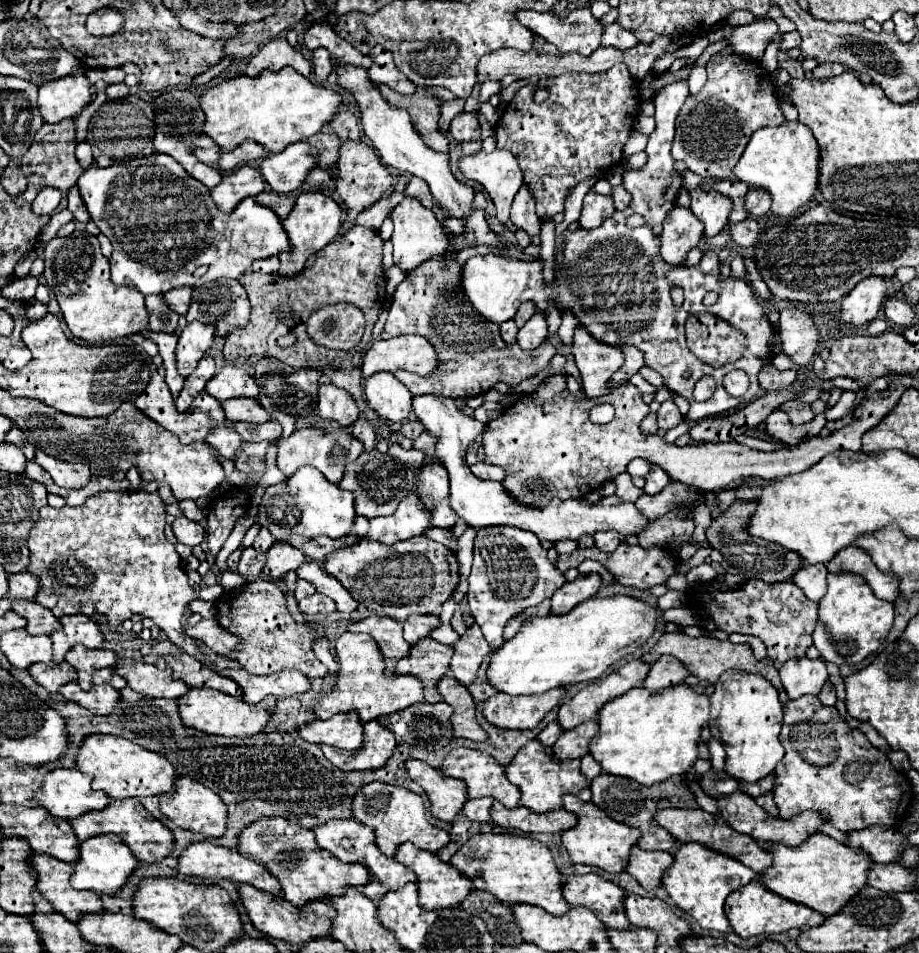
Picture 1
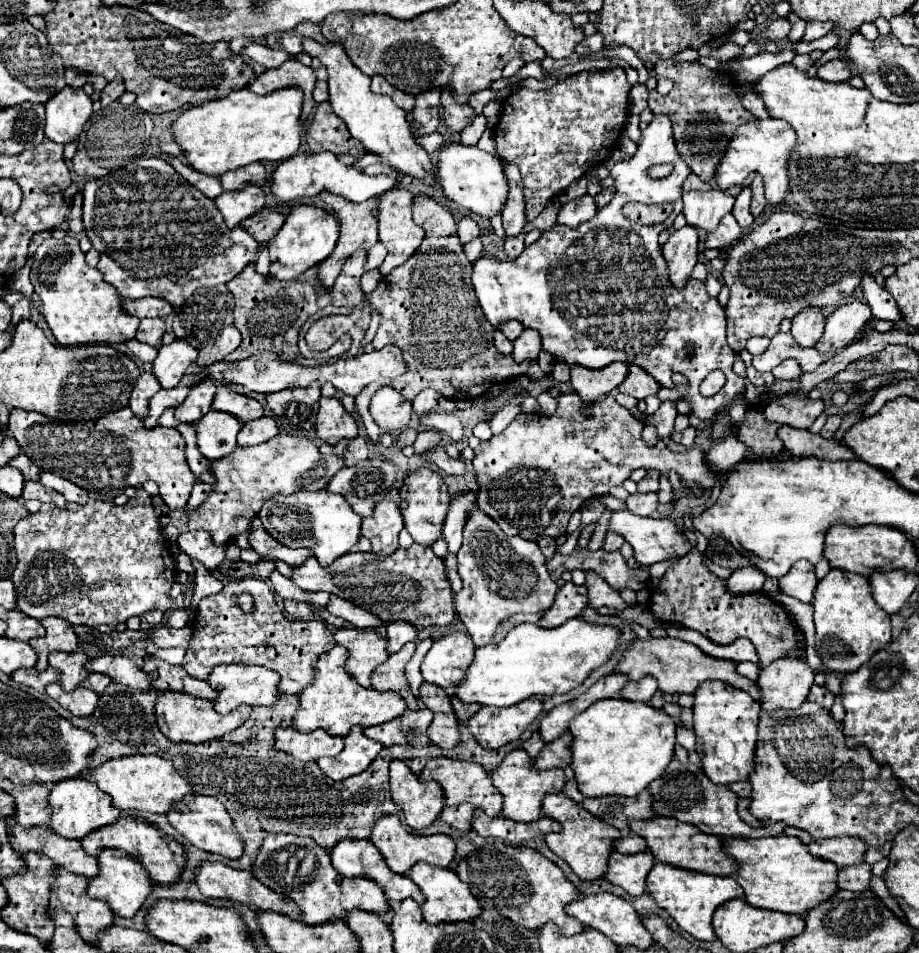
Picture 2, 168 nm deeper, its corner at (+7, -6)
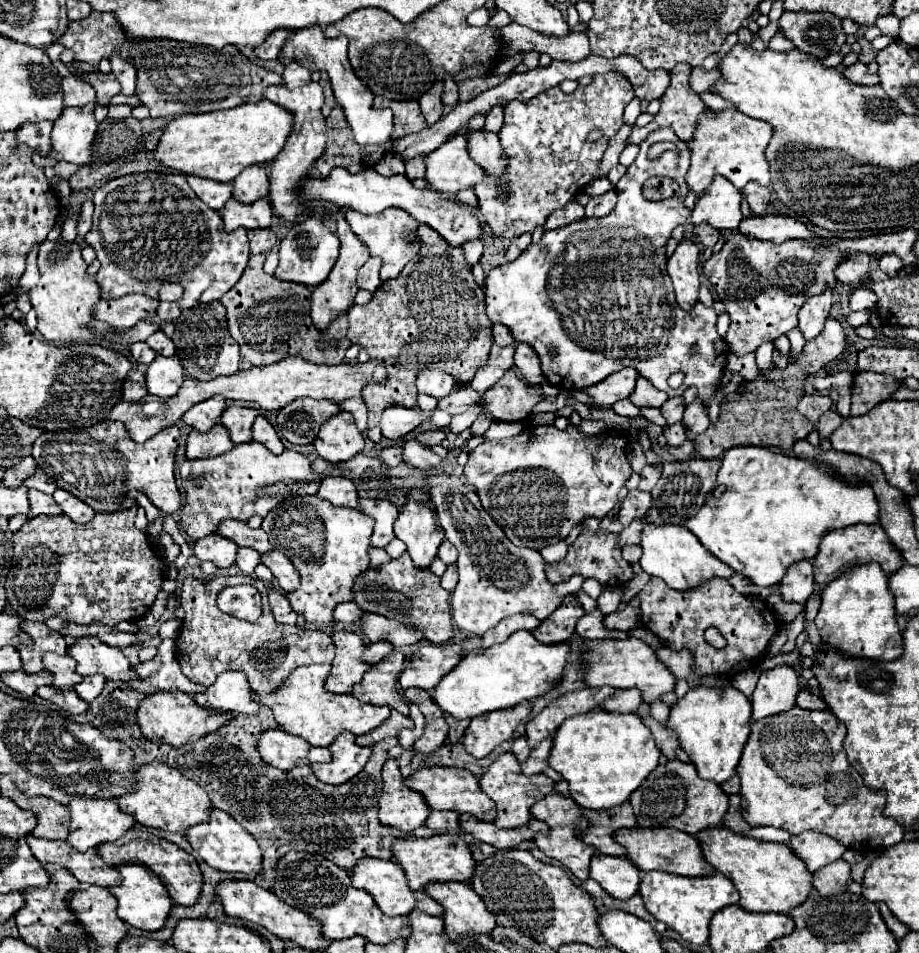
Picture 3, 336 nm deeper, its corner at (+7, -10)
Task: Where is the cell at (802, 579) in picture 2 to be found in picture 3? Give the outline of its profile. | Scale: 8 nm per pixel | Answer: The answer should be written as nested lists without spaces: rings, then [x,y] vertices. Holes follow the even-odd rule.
[[[808,560],[796,562],[786,572],[786,578],[780,582],[780,592],[786,602],[800,602],[804,604],[812,592],[814,592],[814,576],[812,576],[812,564]]]

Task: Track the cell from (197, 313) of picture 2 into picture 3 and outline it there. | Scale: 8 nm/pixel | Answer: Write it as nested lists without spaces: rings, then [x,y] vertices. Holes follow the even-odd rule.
[[[220,300],[198,304],[194,308],[184,310],[178,320],[174,322],[176,332],[172,336],[178,356],[184,362],[184,370],[188,376],[196,380],[210,380],[216,376],[228,376],[238,370],[240,360],[240,346],[238,342],[228,334],[228,322],[226,322],[226,306]]]

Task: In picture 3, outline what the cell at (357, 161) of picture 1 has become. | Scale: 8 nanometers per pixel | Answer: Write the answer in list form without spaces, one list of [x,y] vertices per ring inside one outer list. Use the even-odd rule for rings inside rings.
[[[338,212],[336,214],[336,236],[340,238],[340,256],[338,256],[338,262],[334,264],[334,268],[330,270],[330,276],[320,284],[320,286],[314,286],[312,290],[312,308],[310,308],[310,316],[316,324],[316,328],[326,328],[340,312],[344,312],[352,302],[354,302],[354,296],[356,296],[356,272],[358,268],[370,258],[370,252],[368,248],[362,244],[362,240],[350,230],[346,218],[344,218],[344,212]]]

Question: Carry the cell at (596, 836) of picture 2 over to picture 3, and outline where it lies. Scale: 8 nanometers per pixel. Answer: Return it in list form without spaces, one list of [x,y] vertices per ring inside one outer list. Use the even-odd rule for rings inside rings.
[[[550,792],[546,798],[542,798],[540,802],[536,802],[536,806],[530,808],[532,816],[546,822],[550,826],[550,834],[538,834],[534,836],[536,846],[550,858],[560,860],[578,880],[588,880],[588,870],[590,870],[590,860],[592,856],[598,852],[594,846],[586,844],[578,834],[586,832],[590,828],[588,820],[582,816],[580,806],[570,798],[570,796],[562,796],[558,792]]]

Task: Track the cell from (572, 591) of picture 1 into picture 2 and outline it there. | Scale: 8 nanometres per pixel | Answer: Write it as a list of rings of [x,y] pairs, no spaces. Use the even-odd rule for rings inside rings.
[[[566,582],[562,590],[556,594],[554,606],[540,618],[540,628],[558,628],[566,620],[576,618],[582,614],[582,610],[588,606],[588,594],[582,586],[576,586],[574,582]]]

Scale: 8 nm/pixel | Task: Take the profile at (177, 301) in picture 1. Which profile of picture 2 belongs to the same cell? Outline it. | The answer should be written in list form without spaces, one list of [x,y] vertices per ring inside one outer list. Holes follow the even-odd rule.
[[[122,298],[122,310],[126,314],[136,318],[164,318],[174,312],[174,308],[168,302],[162,302],[162,298],[142,298],[142,300],[126,300]]]

